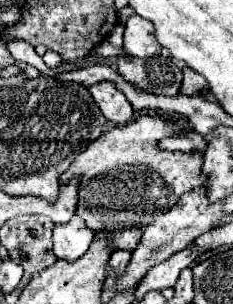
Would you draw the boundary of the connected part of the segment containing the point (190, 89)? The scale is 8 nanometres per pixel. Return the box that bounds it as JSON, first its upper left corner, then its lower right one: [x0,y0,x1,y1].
[180,68,206,96]

